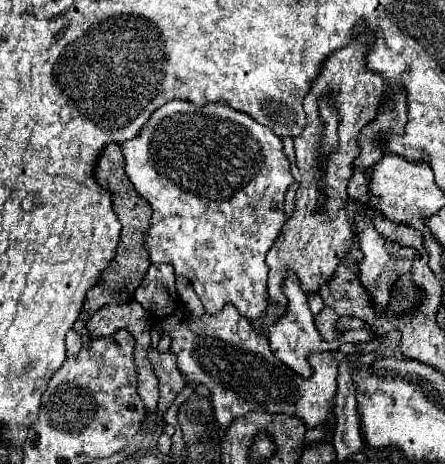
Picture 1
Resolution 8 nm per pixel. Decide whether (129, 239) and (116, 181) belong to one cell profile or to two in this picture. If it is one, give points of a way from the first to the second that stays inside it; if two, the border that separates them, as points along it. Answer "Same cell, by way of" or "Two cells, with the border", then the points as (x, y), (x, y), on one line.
Same cell, by way of (124, 210)

